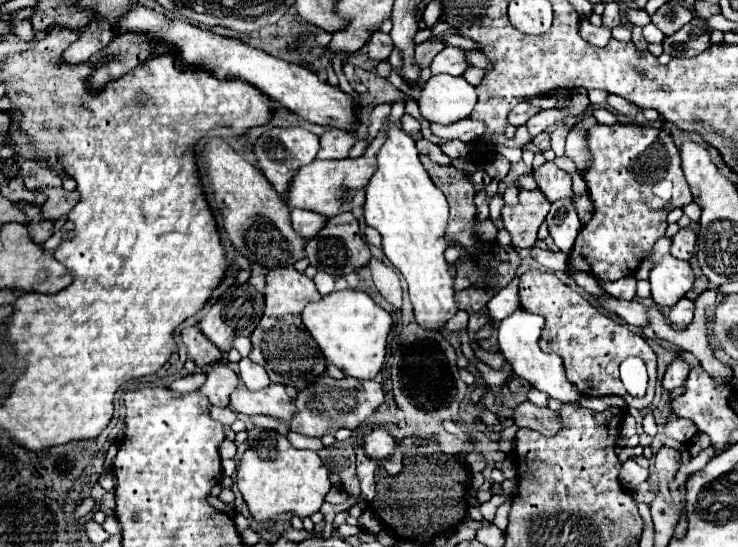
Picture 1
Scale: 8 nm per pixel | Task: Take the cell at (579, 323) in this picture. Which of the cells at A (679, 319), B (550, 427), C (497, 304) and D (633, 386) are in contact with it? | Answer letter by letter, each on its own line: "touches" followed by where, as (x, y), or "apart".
A: apart
B: apart
C: touches (518, 292)
D: touches (619, 374)

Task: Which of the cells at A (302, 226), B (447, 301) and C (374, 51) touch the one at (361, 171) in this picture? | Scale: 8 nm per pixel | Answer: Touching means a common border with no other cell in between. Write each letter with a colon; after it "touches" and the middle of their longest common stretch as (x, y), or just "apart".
A: touches (311, 211)
B: touches (376, 168)
C: apart

